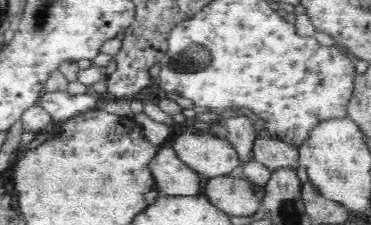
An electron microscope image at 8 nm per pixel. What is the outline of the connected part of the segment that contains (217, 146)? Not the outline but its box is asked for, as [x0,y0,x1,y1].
[172,126,240,177]

